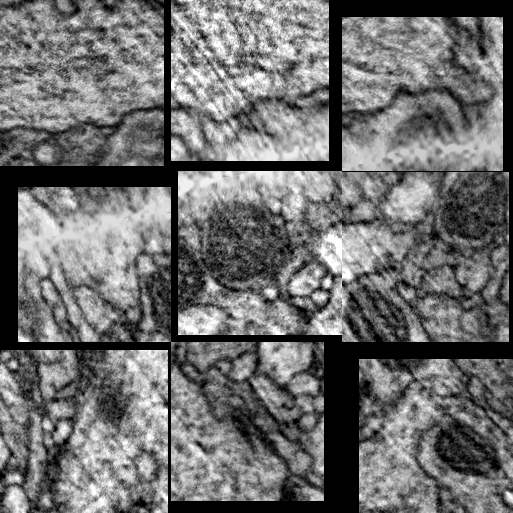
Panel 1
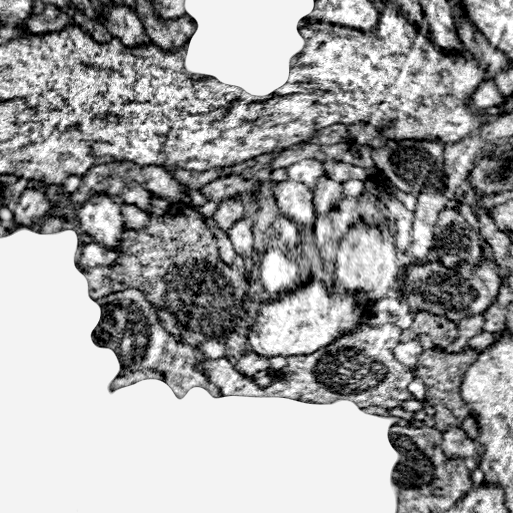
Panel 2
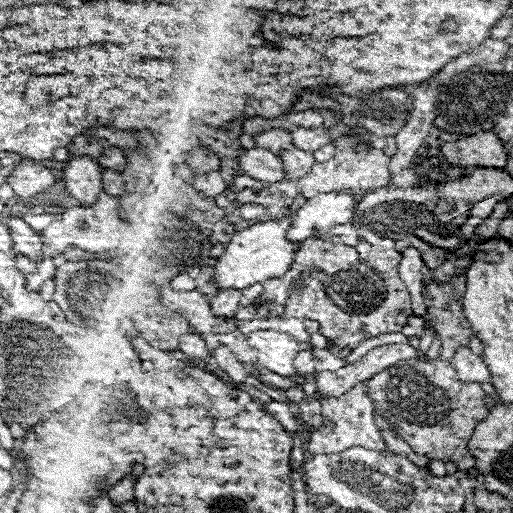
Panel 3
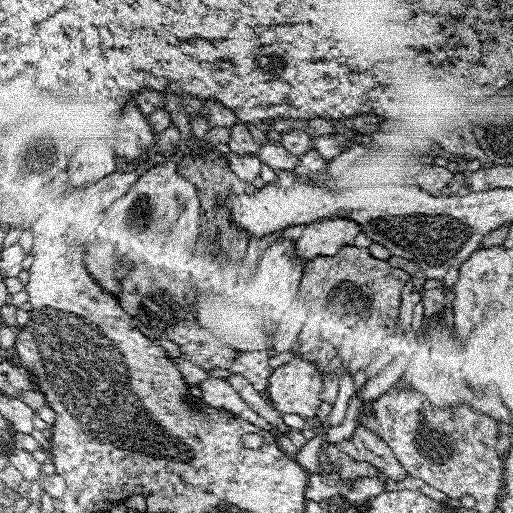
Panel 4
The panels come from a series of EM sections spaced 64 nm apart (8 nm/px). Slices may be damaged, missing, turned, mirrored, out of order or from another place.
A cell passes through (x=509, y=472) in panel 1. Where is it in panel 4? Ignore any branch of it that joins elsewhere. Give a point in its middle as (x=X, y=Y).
(x=458, y=454)

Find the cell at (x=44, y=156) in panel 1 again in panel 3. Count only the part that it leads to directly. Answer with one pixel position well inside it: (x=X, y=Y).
(x=29, y=179)

